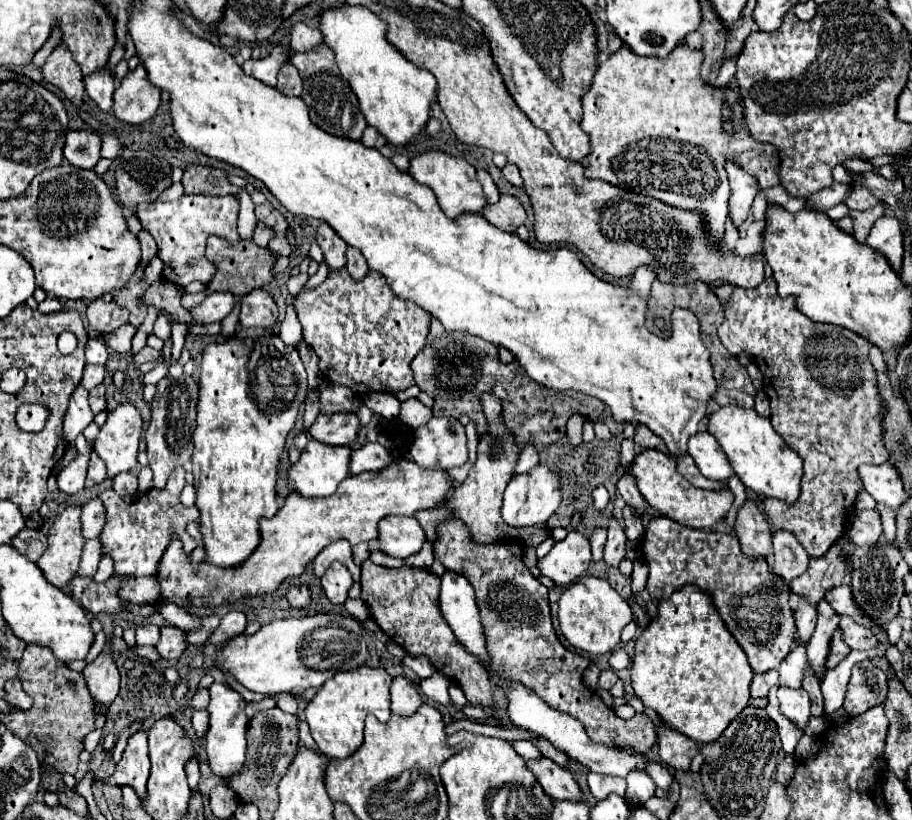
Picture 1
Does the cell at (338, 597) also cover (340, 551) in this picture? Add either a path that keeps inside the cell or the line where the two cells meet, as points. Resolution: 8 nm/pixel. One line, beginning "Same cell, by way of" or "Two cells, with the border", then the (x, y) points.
Two cells, with the border (320, 578), (328, 571), (328, 568), (334, 562), (341, 562), (350, 571), (350, 574), (353, 578), (353, 582)

